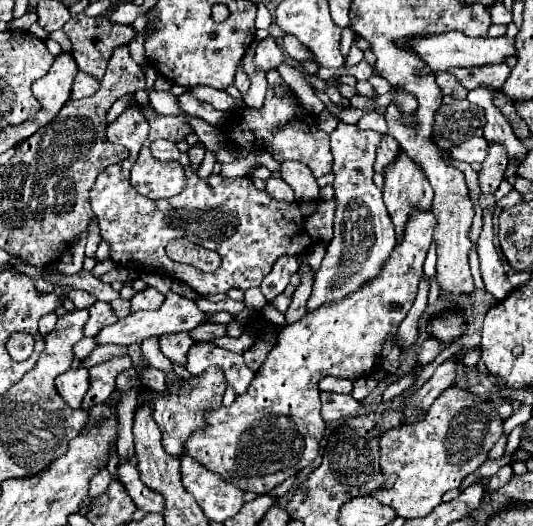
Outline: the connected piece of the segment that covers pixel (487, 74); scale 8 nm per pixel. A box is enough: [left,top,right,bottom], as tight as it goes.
[448,62,510,90]

